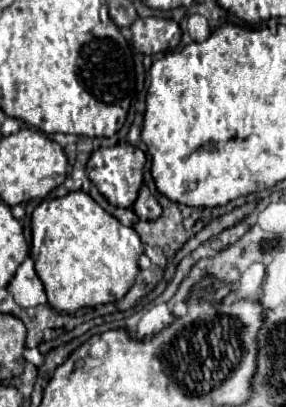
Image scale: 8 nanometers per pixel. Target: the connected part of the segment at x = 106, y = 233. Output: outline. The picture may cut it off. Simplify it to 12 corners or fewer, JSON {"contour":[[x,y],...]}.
{"contour":[[84,191],[32,213],[30,257],[48,303],[122,299],[138,233]]}

